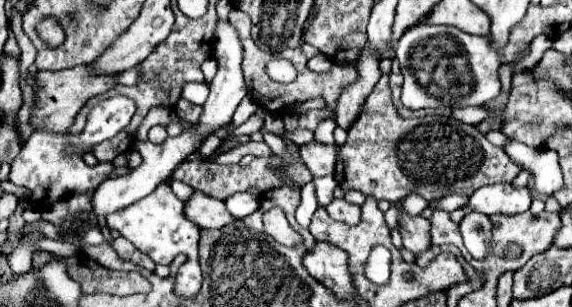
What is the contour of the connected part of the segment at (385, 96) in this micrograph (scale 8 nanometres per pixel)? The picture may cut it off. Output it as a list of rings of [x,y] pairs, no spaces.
[[[383,75],[361,115],[349,129],[347,143],[337,147],[335,179],[343,191],[355,189],[377,201],[397,203],[409,193],[419,193],[427,201],[451,193],[471,195],[485,185],[513,181],[521,165],[513,163],[503,149],[491,145],[477,127],[453,117],[401,119],[393,101],[389,75]]]

